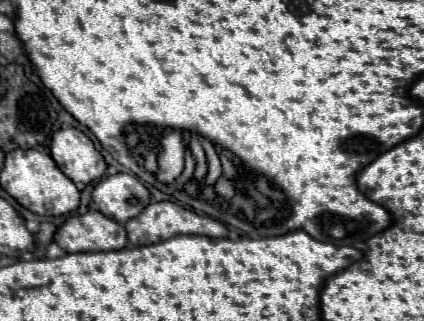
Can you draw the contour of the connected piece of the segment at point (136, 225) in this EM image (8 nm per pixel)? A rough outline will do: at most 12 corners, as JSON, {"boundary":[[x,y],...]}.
{"boundary":[[172,201],[126,223],[132,245],[186,235],[226,237],[220,221]]}

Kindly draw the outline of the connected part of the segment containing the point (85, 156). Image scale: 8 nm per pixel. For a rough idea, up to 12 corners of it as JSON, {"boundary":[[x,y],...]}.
{"boundary":[[80,129],[52,135],[50,155],[74,183],[106,173],[102,153]]}

